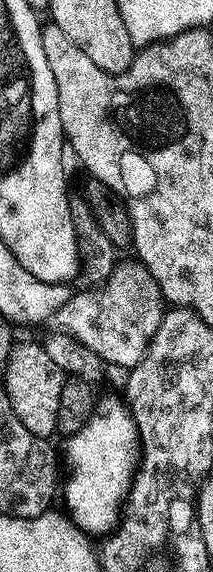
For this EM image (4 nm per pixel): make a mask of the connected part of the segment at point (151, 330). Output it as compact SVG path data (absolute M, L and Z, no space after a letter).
M140 262L123 263L111 273L104 286L96 293L97 301L89 296L73 294L58 308L61 316L54 313L52 323L56 331L73 336L83 347L99 354L106 365L122 370L134 368L145 357L145 351L154 341L161 320L167 311L161 288L145 265Z

